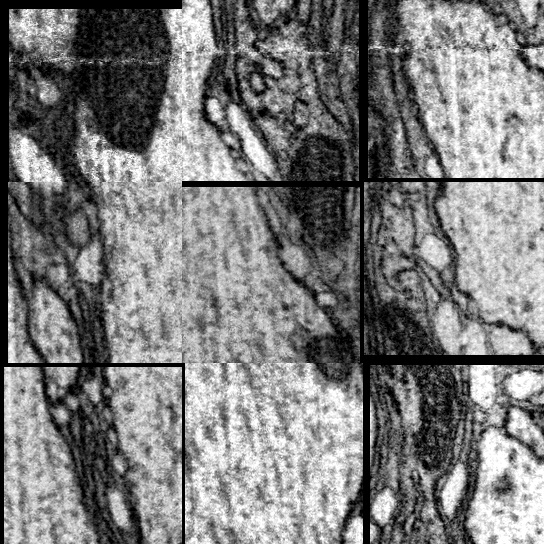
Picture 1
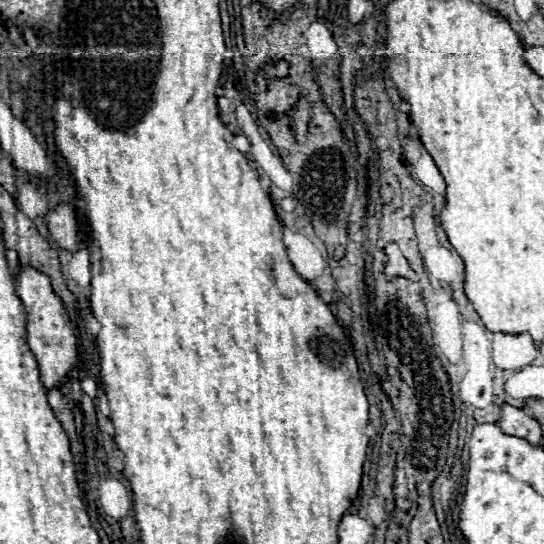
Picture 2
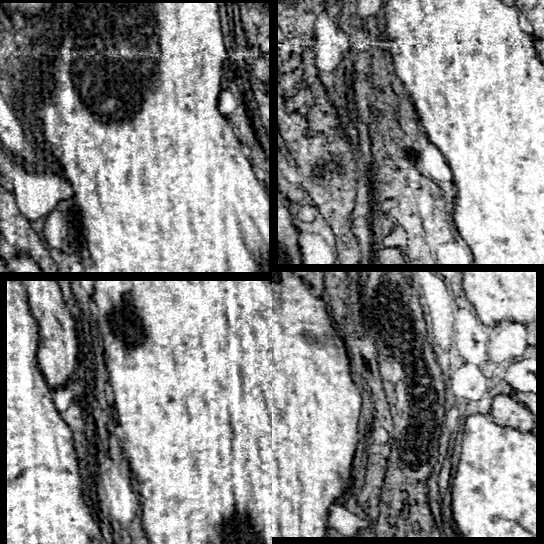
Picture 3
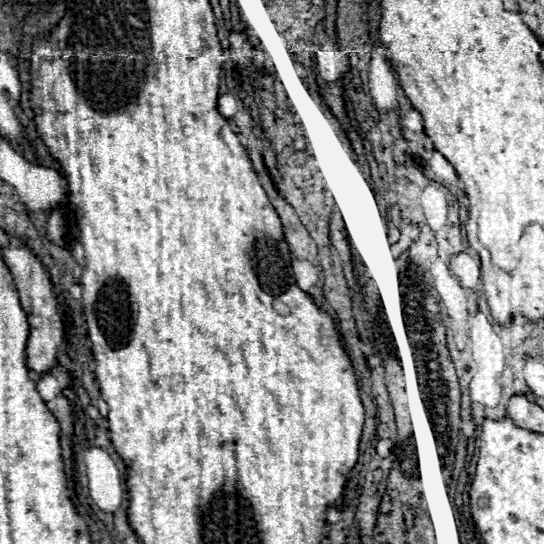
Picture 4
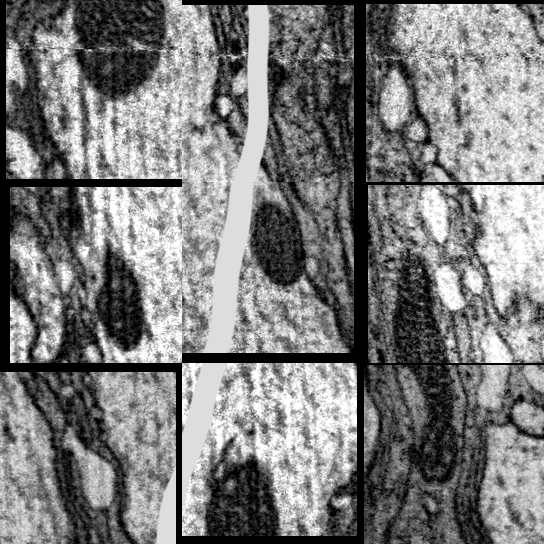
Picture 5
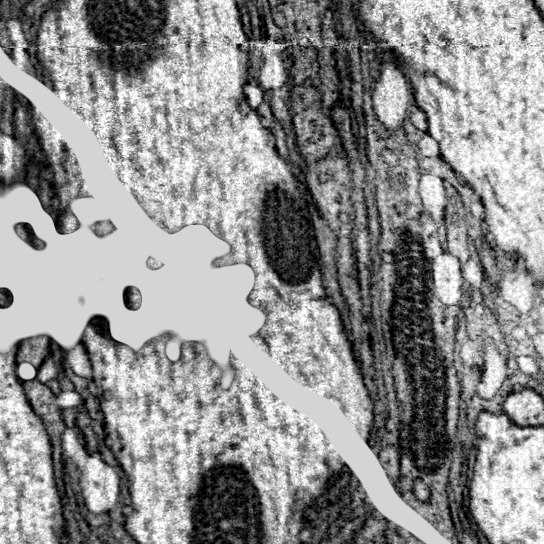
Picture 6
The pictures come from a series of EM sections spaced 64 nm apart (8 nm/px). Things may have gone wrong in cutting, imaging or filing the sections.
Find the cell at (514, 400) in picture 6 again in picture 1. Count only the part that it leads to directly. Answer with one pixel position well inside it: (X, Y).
(521, 425)

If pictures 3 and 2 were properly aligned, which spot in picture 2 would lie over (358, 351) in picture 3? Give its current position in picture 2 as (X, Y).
(366, 359)

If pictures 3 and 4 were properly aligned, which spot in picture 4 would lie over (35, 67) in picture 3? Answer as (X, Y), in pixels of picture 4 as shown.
(31, 67)

